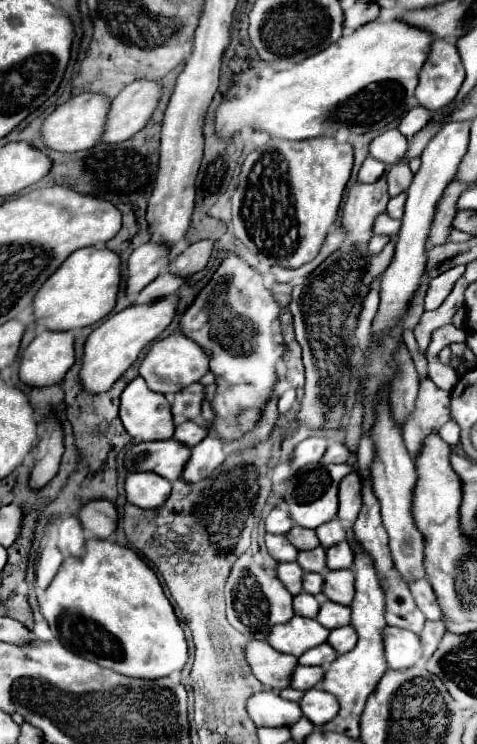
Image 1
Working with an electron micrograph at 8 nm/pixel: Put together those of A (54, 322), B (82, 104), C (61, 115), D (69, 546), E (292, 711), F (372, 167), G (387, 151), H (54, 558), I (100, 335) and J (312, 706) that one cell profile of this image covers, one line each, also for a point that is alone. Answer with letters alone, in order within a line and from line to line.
A
B C
D
E
F
G
H
I
J

